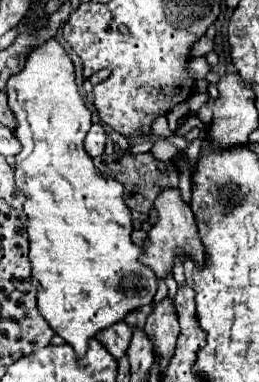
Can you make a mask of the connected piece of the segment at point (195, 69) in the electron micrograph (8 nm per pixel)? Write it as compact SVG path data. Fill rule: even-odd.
M193 58L193 60L189 60L189 64L187 64L187 72L193 76L193 78L205 78L207 76L207 72L209 72L209 64L203 60L203 58Z

